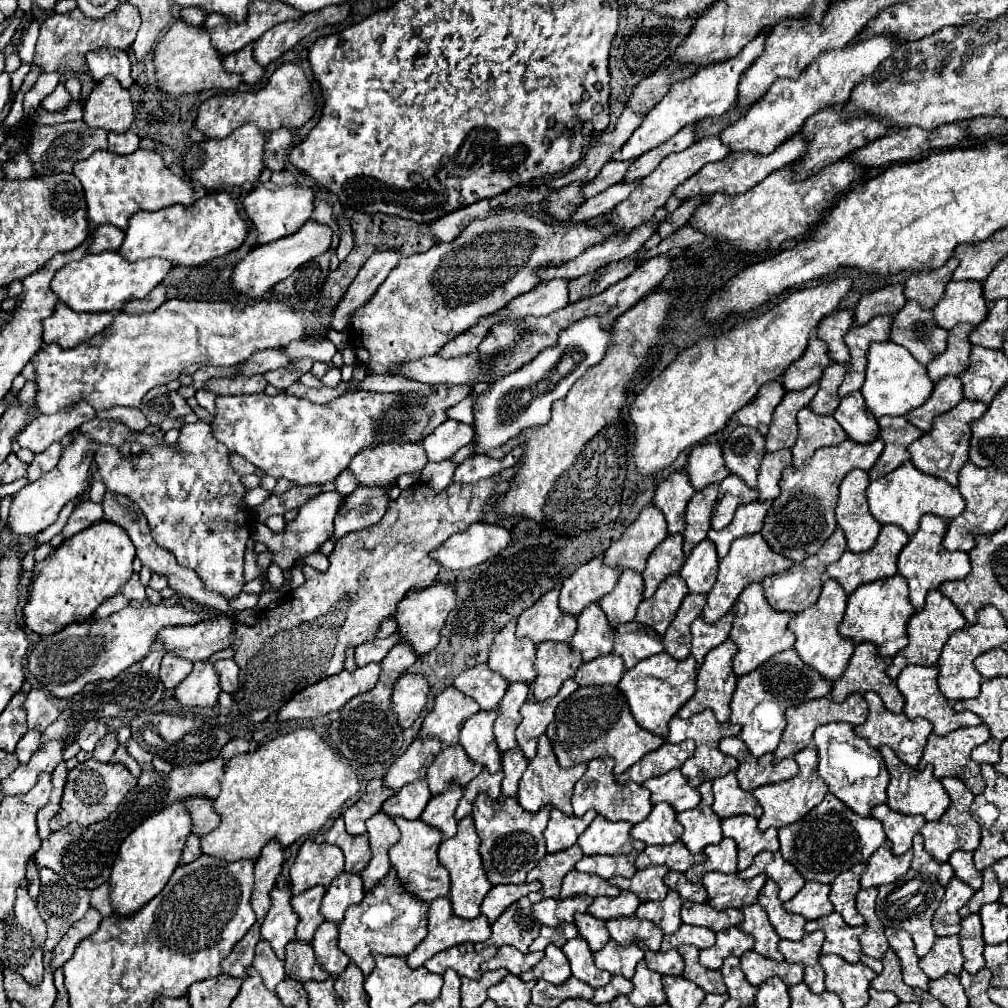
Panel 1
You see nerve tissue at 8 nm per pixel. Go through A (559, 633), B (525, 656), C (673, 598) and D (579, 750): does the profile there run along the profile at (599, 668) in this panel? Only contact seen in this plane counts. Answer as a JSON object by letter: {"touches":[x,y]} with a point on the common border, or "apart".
{"A":"apart","B":"apart","C":"apart","D":{"touches":[598,684]}}

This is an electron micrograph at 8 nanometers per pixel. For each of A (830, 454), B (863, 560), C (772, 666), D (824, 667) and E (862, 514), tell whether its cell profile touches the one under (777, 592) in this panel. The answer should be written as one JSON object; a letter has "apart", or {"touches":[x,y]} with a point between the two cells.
{"A":{"touches":[818,549]},"B":{"touches":[833,562]},"C":"apart","D":{"touches":[816,601]},"E":{"touches":[844,534]}}

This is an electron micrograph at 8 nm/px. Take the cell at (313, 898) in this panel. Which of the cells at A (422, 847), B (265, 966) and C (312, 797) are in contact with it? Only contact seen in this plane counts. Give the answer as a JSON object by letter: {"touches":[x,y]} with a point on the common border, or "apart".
{"A":"apart","B":"apart","C":"apart"}

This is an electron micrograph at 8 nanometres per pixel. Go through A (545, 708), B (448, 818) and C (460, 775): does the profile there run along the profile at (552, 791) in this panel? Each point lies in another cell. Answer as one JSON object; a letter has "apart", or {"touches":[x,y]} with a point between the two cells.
{"A":{"touches":[536,746]},"B":"apart","C":"apart"}

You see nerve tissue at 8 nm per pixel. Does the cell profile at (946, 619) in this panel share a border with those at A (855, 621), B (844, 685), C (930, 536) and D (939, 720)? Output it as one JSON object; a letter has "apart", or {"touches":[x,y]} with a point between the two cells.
{"A":{"touches":[907,635]},"B":{"touches":[887,674]},"C":{"touches":[925,598]},"D":{"touches":[914,664]}}

